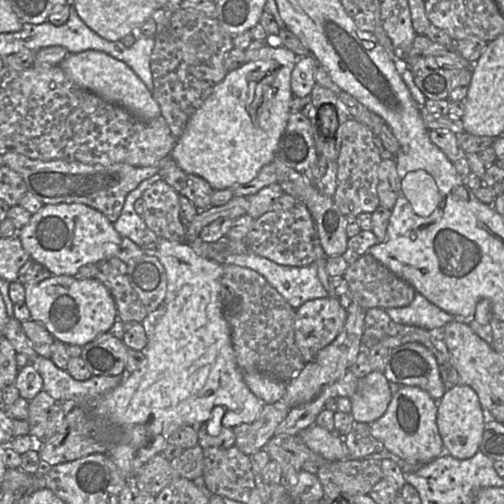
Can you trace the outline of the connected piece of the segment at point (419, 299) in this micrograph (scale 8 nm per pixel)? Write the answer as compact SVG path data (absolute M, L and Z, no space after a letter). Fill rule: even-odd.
M417 292L410 305L384 310L393 323L417 326L427 330L442 330L446 324L456 319Z

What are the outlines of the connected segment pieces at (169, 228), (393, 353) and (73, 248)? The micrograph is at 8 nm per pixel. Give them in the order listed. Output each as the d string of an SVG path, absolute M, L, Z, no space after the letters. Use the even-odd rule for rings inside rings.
M164 180L149 186L142 194L145 202L141 215L148 229L169 241L187 243L186 225L180 217L180 195Z
M410 342L391 349L383 375L390 383L419 387L436 401L447 391L435 356L420 343Z
M82 203L44 205L18 230L17 236L31 259L45 266L53 276L74 276L81 267L114 256L122 239L104 214Z

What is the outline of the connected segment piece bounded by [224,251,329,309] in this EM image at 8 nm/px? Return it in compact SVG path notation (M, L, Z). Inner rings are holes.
M251 251L225 257L225 264L252 269L263 276L294 308L306 301L328 297L314 264L302 267L284 266Z

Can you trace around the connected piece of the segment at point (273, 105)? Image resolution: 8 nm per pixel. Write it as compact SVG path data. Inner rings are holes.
M265 45L258 59L228 72L189 118L170 157L186 173L205 179L213 190L232 188L253 180L261 168L277 156L279 140L290 114L289 103L293 97L290 80L296 61L297 55L291 50Z

